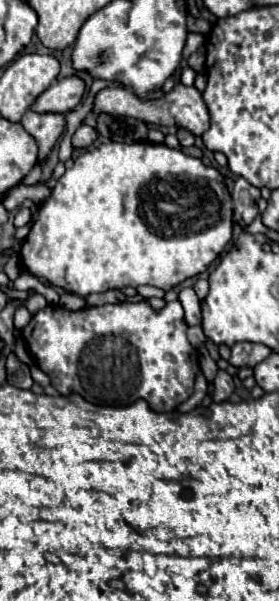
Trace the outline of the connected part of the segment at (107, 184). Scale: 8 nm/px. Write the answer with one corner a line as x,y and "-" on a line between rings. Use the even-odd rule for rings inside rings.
107,142
107,144
91,148
91,150
83,152
81,156
77,156
73,168
69,168
59,178
59,182
51,190
51,196
39,208
29,236
21,242
21,262
25,266
25,270
31,272
33,276
37,276
41,282
63,288
63,290
79,294
79,296
87,296
91,292
105,292
105,290
111,290
111,288
139,286
139,284
155,286
155,288
161,288
161,290
171,290
177,284
185,282
187,278
193,278
193,276
205,272
219,258
219,254
225,250
225,246
229,244
231,238
233,238
233,204
231,204
231,196
225,188
223,176
213,166
205,166
199,158
187,156
181,150
167,148
165,144

